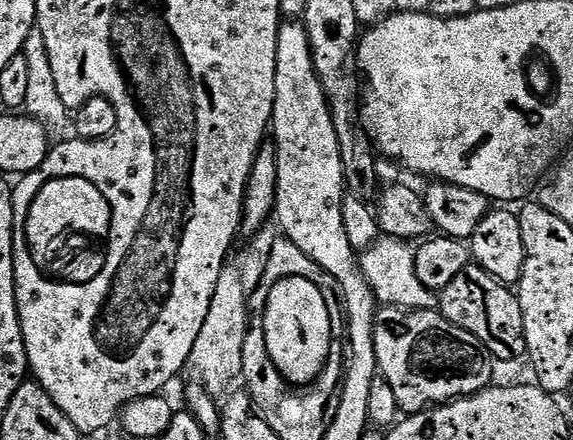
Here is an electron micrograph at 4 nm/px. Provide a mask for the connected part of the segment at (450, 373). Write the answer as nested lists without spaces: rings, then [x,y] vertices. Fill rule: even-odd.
[[[381,306],[377,310],[374,325],[374,349],[379,374],[383,375],[386,381],[390,381],[390,389],[394,389],[394,397],[398,397],[398,405],[405,416],[427,411],[433,405],[463,399],[465,395],[477,395],[494,383],[494,360],[486,345],[482,345],[482,341],[478,341],[474,333],[466,333],[466,329],[451,323],[439,310],[406,311],[399,307]]]

